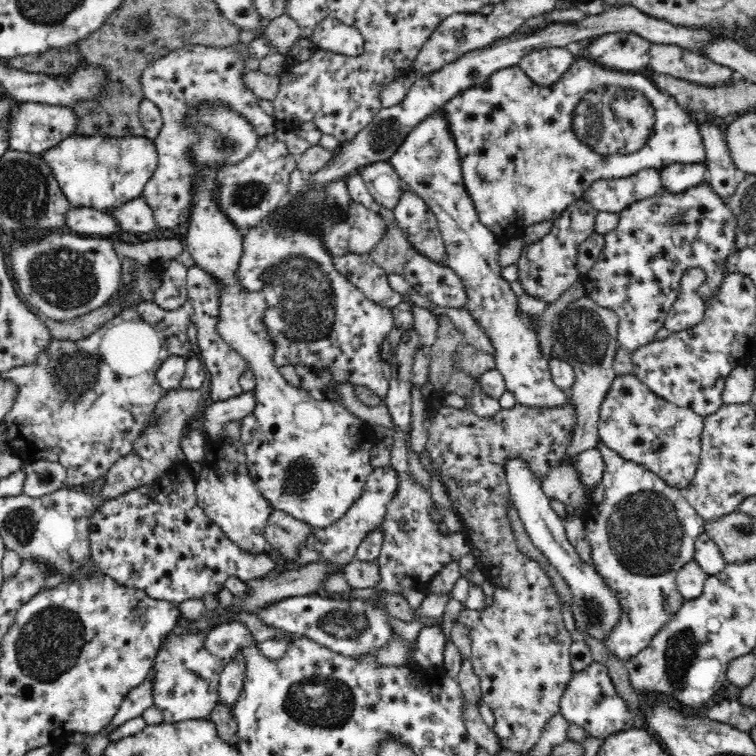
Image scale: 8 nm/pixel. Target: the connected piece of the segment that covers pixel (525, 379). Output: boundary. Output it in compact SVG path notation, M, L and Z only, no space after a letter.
M440 108L416 124L407 134L406 140L398 148L398 152L395 152L388 161L403 182L411 188L412 192L423 198L428 208L436 215L438 228L447 252L447 266L454 270L465 284L469 296L467 309L476 322L483 326L483 331L487 332L489 339L493 342L495 348L494 369L502 373L507 390L513 392L517 402L526 408L555 409L556 407L565 407L573 402L571 395L558 388L552 381L549 363L542 358L538 347L538 335L532 329L532 325L528 323L526 313L518 309L517 296L510 291L510 283L500 275L501 268L496 263L496 256L498 256L503 242L500 242L495 234L478 220L473 200L463 183L461 159L453 136L451 136L447 116L448 113L444 111L444 108Z

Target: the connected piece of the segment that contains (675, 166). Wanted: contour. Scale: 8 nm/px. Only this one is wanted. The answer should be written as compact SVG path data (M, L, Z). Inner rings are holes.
M670 163L668 167L660 169L660 182L664 189L672 192L684 192L708 180L707 165L704 163Z

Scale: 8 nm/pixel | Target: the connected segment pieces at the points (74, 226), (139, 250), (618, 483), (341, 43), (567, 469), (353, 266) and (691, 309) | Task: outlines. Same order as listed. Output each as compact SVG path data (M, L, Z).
M71 207L66 215L67 230L81 236L100 234L111 236L122 232L117 220L110 212L98 211L88 207Z
M179 235L179 237L172 238L150 239L148 241L143 241L142 243L136 242L134 240L124 243L122 240L119 240L113 244L113 248L120 258L128 257L137 263L143 264L158 262L158 260L165 261L177 259L182 254L182 252L184 252L184 250L187 250L181 235Z
M602 441L595 447L605 463L602 482L594 490L588 510L582 518L586 540L591 546L591 563L598 571L605 586L615 594L620 603L620 618L606 638L602 638L607 653L626 664L644 648L650 646L658 631L674 616L685 598L678 591L676 575L690 560L694 559L695 542L705 532L705 521L690 507L680 489L668 485L654 472L618 455Z
M330 16L316 26L310 40L319 50L324 49L336 54L358 56L364 52L363 37L360 33Z
M567 464L550 470L540 482L545 496L563 502L570 515L575 512L578 504L582 502L582 497L585 496L577 471Z
M348 252L335 257L333 261L338 272L376 304L393 309L403 302L402 296L390 287L387 272L368 253Z
M699 268L688 269L684 273L680 281L680 294L665 320L665 327L669 331L686 330L704 318L704 299L696 293L704 278L704 271Z

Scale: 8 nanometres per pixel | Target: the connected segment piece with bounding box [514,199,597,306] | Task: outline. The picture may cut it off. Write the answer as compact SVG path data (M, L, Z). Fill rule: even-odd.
M584 199L574 200L570 206L560 212L558 218L553 219L550 231L538 241L522 248L516 262L518 268L517 281L522 285L522 292L551 305L556 302L581 278L576 269L577 247L590 234L594 234L594 216L597 210L589 205Z

